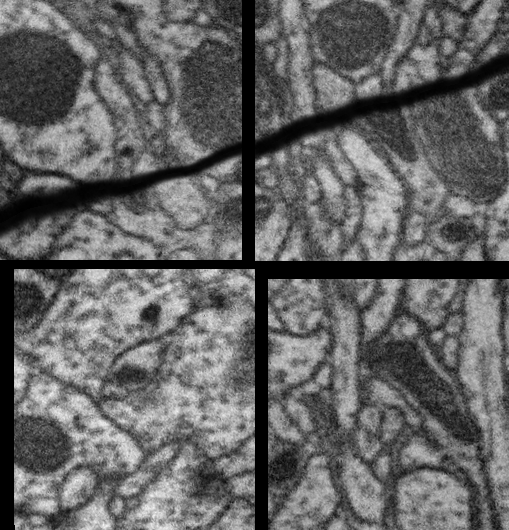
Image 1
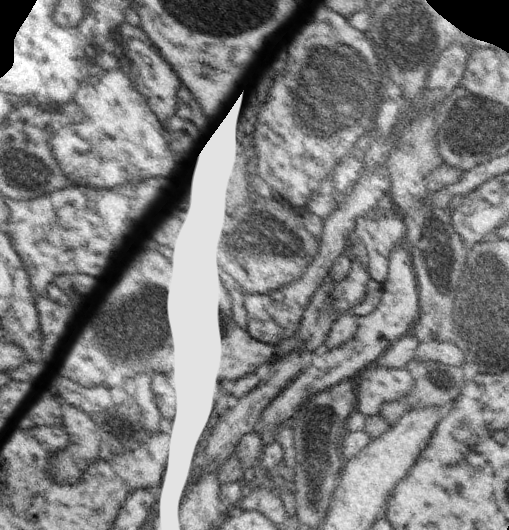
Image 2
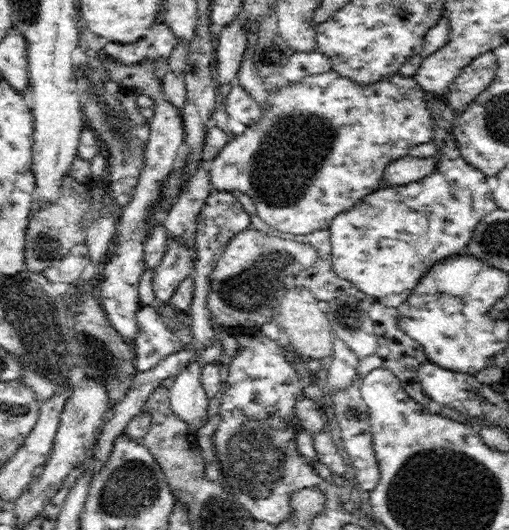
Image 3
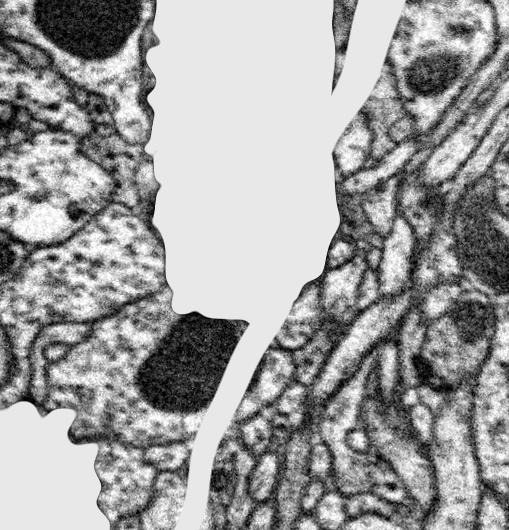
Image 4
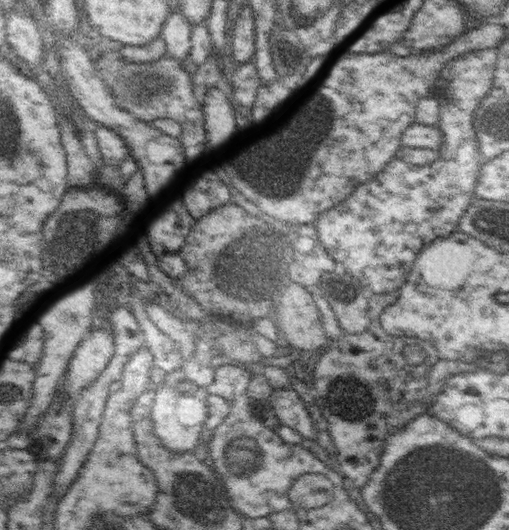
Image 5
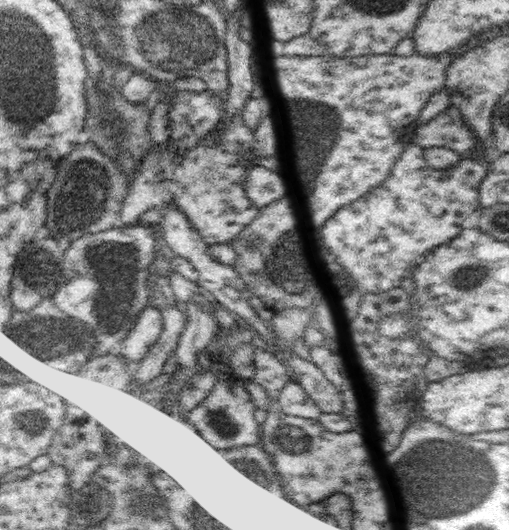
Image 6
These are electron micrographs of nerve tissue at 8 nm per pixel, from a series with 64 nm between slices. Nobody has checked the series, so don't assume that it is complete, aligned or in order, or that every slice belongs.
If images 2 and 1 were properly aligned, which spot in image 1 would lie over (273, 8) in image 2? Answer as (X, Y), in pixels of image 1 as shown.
(80, 56)

